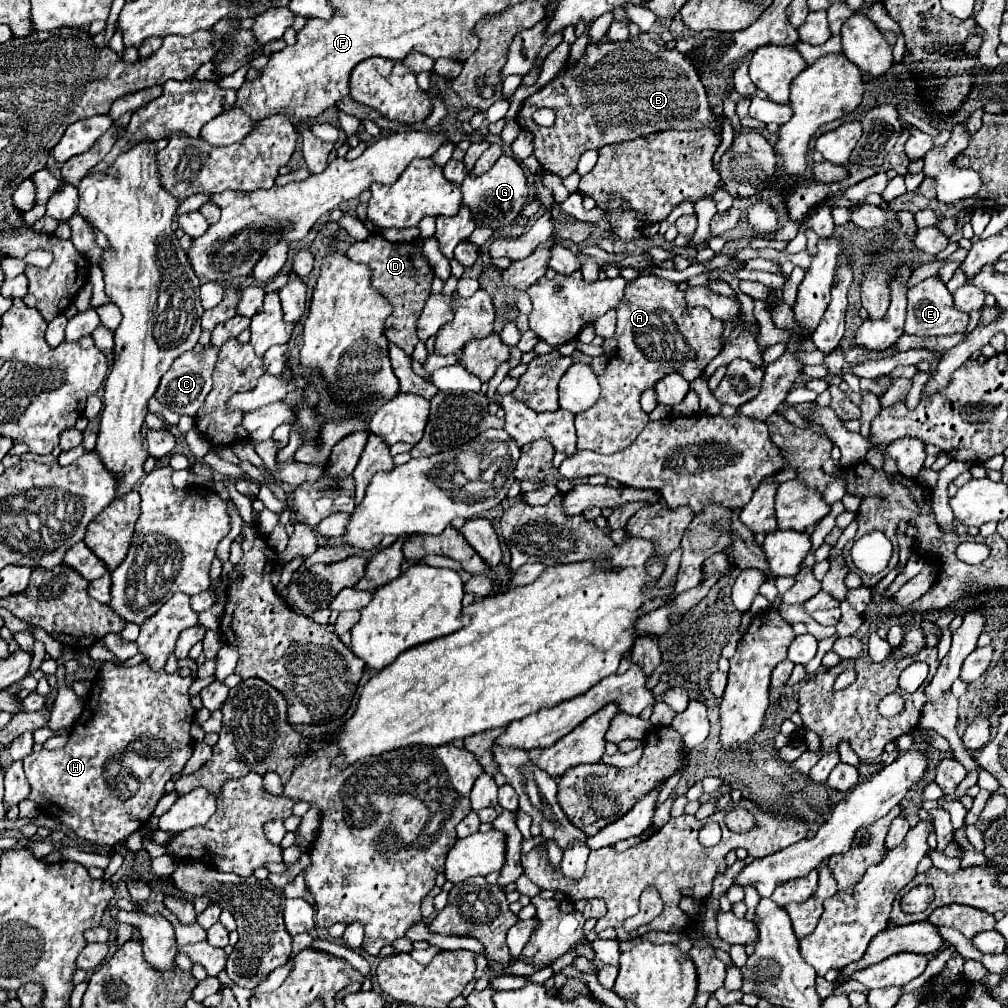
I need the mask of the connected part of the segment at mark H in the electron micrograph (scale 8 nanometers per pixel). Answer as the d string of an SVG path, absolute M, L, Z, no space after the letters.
M103 663L85 699L85 709L71 727L67 745L55 751L41 749L23 759L23 769L31 785L27 799L37 803L45 815L59 817L79 837L103 847L111 847L143 827L165 795L165 783L185 767L193 753L193 739L189 735L195 717L195 709L189 703L191 683L193 677L181 677L179 671L153 671L145 663L133 667Z

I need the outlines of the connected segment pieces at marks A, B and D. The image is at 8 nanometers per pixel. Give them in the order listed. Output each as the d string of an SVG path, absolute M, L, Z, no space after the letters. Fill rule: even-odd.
M643 275L629 281L625 297L615 307L617 311L617 339L619 349L607 361L603 375L599 375L601 397L585 413L577 413L577 449L595 453L617 453L633 443L633 439L649 423L649 415L641 409L639 397L669 373L679 373L687 381L701 377L707 363L721 351L721 335L725 323L715 319L705 307L687 311L685 293L677 283L655 275Z
M651 31L629 35L629 39L615 43L607 43L603 39L597 43L587 43L583 57L571 67L565 65L553 81L527 97L517 115L517 123L535 135L533 155L541 163L543 171L555 173L559 177L567 177L569 173L573 173L577 169L581 153L585 153L587 149L601 149L603 145L623 143L633 137L659 133L663 129L701 129L703 125L717 123L717 119L719 117L713 113L707 101L707 93L691 61L685 57L685 53L679 53L677 49L667 49L659 33ZM541 107L555 111L553 127L539 127L533 123L531 113Z
M369 235L365 241L353 243L347 251L347 255L353 261L365 263L373 271L373 287L383 291L383 295L393 307L393 313L385 321L387 339L399 345L407 355L411 355L413 347L419 343L415 327L423 311L425 297L429 297L431 293L431 281L433 281L433 269L419 245L421 245L421 239L413 243L389 243L381 235Z

